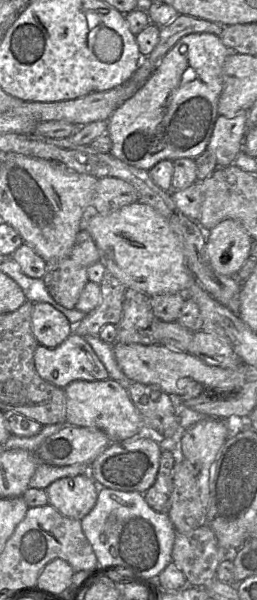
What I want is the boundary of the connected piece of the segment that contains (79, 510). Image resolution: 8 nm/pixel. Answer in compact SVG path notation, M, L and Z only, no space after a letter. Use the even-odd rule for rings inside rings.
M84 474L75 477L65 477L58 479L51 483L45 489L45 491L48 497L48 503L63 516L74 520L82 520L95 506L98 499L98 493L101 488L106 487L99 486L89 474Z

